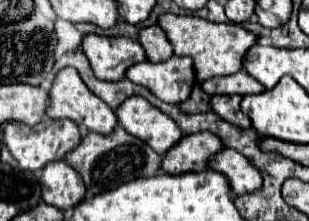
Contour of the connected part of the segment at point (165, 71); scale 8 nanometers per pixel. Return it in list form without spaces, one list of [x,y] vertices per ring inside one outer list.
[[[171,57],[163,63],[137,63],[127,71],[127,79],[147,87],[161,101],[179,105],[181,101],[189,99],[195,85],[193,59]]]

